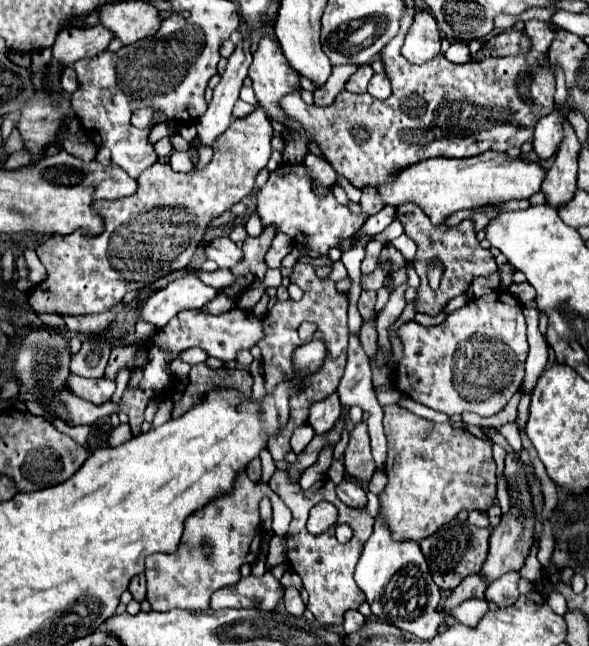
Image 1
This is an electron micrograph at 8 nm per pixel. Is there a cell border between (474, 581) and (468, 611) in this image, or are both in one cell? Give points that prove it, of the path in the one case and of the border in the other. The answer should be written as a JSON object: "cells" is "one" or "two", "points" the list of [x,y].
{"cells":"two","points":[[452,616],[452,609],[456,608],[457,606],[460,606],[463,602],[468,602],[472,599],[485,599]]}

